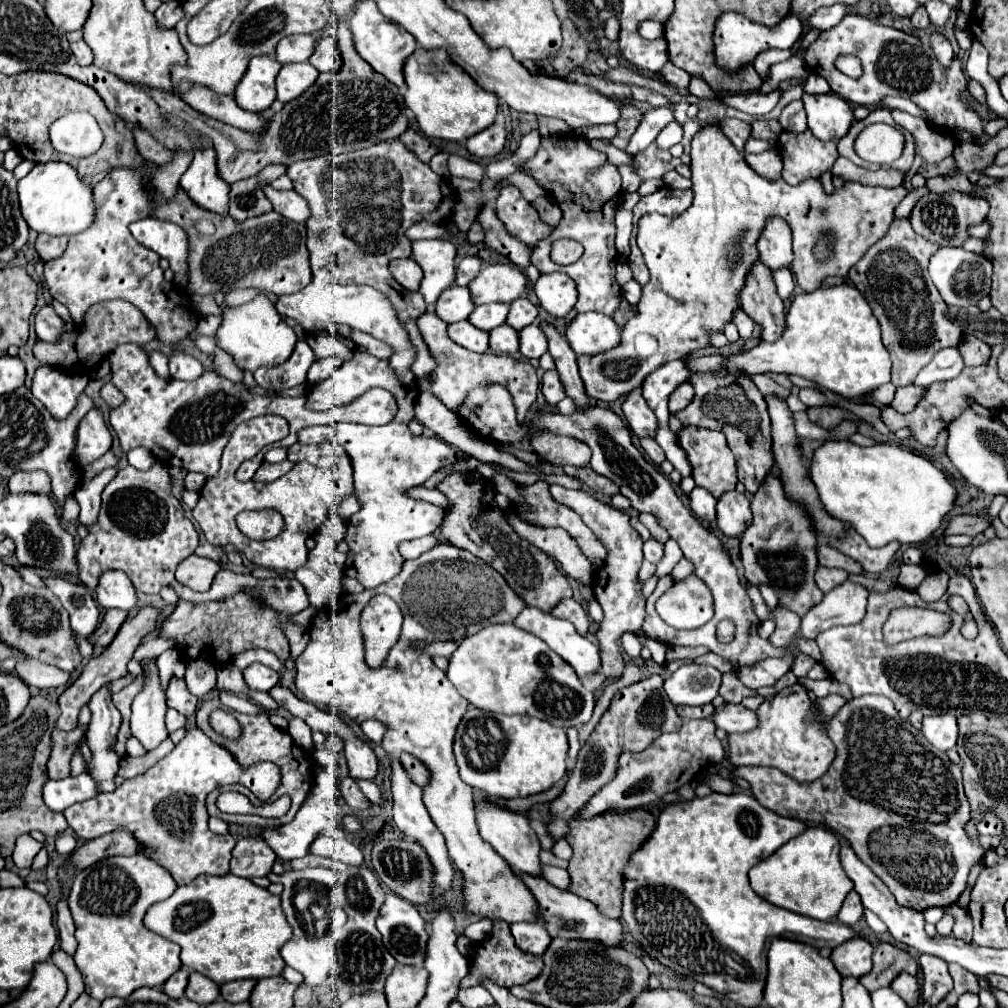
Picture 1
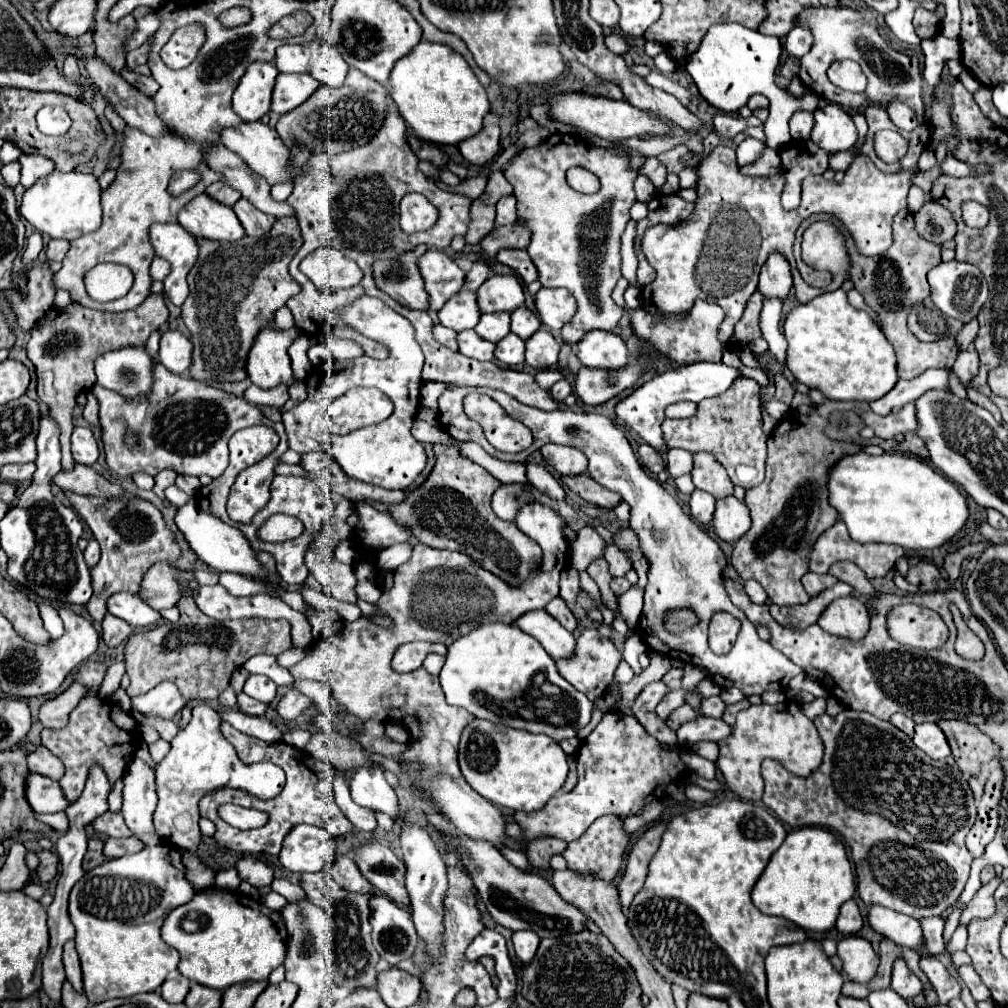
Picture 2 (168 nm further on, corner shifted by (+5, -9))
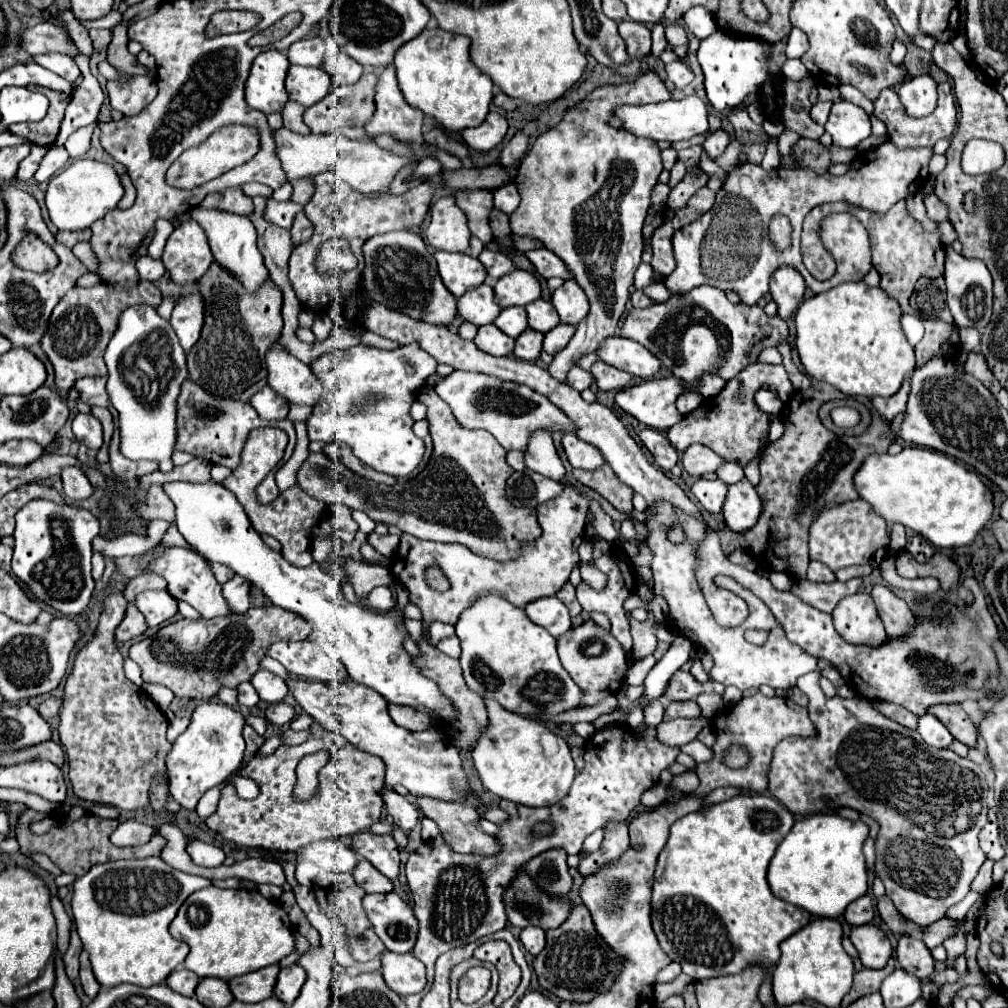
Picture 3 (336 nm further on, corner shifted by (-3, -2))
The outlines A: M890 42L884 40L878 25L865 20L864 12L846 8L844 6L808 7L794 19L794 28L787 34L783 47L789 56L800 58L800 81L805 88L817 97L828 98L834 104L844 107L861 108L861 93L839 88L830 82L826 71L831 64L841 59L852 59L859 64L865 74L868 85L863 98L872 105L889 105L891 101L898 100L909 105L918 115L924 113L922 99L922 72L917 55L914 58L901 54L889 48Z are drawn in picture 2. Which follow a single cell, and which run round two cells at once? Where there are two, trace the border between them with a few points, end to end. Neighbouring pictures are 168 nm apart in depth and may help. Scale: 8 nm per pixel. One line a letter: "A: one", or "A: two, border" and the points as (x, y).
A: two, border (794, 27), (796, 25), (805, 26), (812, 35), (810, 48), (800, 59)

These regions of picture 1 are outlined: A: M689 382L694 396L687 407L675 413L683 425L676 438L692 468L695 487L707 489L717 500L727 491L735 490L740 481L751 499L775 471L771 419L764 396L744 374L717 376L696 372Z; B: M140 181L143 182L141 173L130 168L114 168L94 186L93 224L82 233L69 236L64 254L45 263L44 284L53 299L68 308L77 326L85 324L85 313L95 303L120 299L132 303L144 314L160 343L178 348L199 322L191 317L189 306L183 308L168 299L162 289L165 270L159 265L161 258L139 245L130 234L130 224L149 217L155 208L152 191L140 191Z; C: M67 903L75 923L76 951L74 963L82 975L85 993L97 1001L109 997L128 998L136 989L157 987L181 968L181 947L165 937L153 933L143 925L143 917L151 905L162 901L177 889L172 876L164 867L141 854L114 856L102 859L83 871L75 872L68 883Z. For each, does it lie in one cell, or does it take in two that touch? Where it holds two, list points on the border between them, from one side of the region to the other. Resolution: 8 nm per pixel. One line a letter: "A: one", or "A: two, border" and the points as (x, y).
A: two, border (683, 426), (694, 424), (719, 430), (733, 454), (739, 480)
B: one
C: one

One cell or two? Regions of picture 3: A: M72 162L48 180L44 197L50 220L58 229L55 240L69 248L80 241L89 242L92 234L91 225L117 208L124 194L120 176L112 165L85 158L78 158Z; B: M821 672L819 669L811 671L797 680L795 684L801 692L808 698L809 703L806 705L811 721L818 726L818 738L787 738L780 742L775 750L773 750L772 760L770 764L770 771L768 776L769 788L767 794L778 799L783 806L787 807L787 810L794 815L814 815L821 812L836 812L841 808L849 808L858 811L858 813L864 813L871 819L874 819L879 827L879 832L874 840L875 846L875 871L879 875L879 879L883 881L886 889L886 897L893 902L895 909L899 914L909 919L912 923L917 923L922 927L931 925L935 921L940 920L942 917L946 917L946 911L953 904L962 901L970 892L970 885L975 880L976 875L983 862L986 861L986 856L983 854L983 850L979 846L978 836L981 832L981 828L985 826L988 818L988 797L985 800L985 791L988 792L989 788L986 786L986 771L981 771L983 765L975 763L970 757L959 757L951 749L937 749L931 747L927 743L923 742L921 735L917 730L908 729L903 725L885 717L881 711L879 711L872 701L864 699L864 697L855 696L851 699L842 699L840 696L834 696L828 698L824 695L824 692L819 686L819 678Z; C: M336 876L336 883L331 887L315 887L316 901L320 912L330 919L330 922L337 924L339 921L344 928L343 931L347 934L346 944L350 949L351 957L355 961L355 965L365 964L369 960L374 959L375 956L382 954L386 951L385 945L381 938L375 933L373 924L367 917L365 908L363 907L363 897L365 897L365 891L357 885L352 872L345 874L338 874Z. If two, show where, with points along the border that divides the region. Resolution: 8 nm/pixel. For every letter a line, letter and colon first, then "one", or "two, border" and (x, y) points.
A: two, border (90, 228), (74, 230), (58, 231)
B: one
C: one

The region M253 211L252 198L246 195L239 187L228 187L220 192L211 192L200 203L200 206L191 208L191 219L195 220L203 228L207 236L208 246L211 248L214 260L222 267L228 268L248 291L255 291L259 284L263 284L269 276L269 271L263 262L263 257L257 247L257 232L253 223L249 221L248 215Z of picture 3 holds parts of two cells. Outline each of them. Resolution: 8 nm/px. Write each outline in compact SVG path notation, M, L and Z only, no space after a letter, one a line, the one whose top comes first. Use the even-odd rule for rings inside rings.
M228 187L220 192L211 192L203 198L200 206L246 216L253 211L252 198L239 187Z
M208 207L191 208L191 219L203 228L207 236L214 260L222 267L228 268L248 291L255 291L269 276L269 271L263 262L263 257L257 247L257 232L248 216L216 210Z

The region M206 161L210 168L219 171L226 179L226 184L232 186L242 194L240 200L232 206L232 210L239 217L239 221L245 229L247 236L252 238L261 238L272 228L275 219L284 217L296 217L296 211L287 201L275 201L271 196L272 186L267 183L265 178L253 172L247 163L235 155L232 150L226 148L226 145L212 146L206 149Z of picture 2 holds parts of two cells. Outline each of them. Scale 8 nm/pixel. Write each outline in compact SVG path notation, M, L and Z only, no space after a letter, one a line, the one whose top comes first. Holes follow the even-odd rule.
M226 145L212 146L206 149L206 161L210 168L219 171L226 179L226 184L232 186L242 194L242 198L251 202L253 207L261 210L264 214L273 216L274 218L296 217L296 211L291 207L287 201L275 201L271 196L272 186L267 183L265 178L260 177L259 174L253 172L247 163L235 155L232 150L226 148Z
M242 197L232 206L232 210L239 217L246 235L252 236L252 238L263 237L272 228L273 223L275 223L276 218L264 214L264 212L253 207L251 202Z

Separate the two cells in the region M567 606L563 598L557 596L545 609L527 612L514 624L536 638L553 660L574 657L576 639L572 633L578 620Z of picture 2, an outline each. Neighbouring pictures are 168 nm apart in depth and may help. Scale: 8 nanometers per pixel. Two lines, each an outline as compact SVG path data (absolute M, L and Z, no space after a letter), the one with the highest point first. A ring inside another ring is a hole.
M557 596L547 604L545 610L547 613L551 614L553 618L556 618L556 620L561 623L568 632L573 633L578 626L578 620L567 606L568 604L564 602L563 598Z
M545 609L534 610L520 616L516 626L540 642L545 652L553 658L574 657L576 639L572 632L559 623Z

